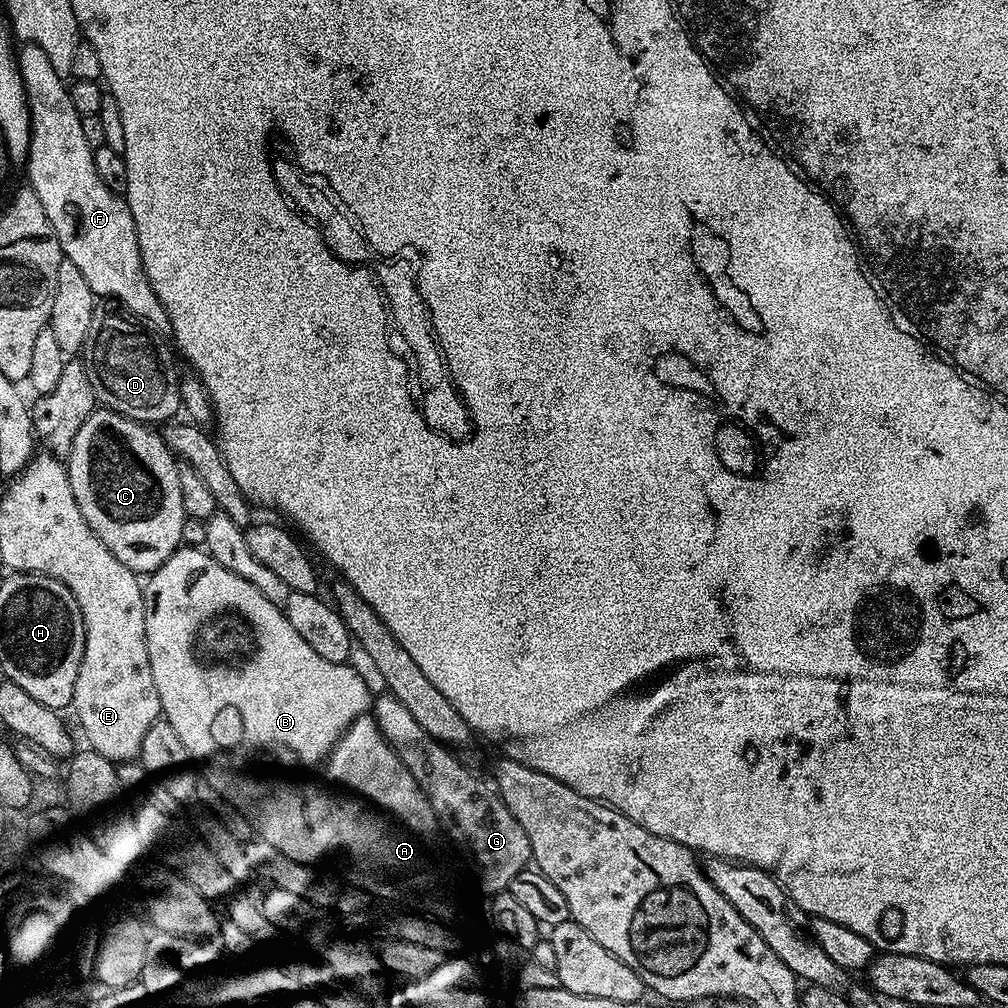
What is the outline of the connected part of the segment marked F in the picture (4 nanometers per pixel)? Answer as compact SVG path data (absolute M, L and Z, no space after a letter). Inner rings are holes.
M21 43L18 59L32 121L32 140L26 161L27 183L38 194L42 210L46 210L63 259L74 262L74 266L82 270L90 290L97 297L113 296L149 329L160 334L171 333L170 318L142 266L131 203L98 178L92 157L94 150L82 134L80 115L74 110L74 102L70 102L65 77L50 66L50 58L37 44Z

